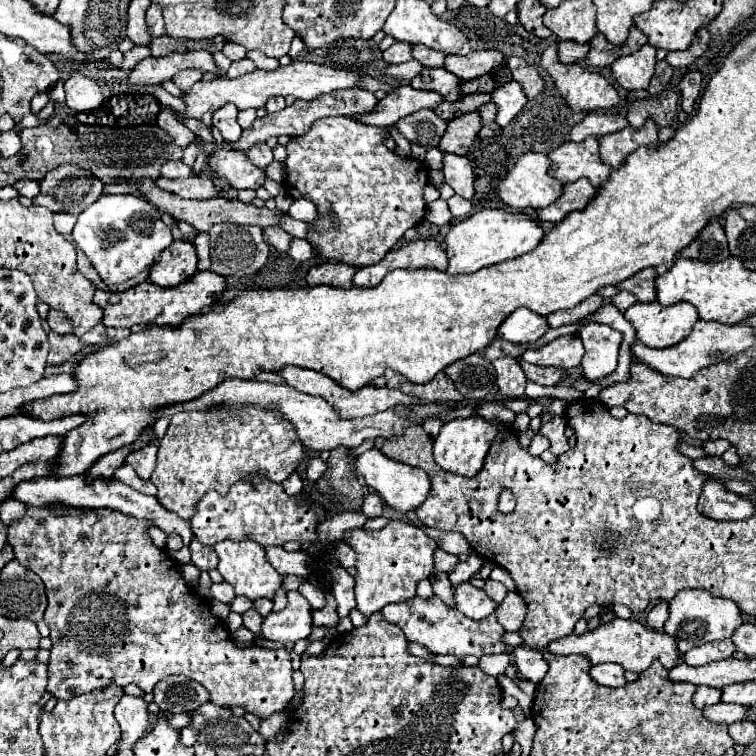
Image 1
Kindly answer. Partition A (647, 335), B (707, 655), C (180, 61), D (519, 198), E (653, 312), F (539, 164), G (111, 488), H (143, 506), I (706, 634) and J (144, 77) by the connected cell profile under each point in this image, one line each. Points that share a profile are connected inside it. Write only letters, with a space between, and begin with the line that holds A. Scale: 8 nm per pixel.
A E
B
C J
D F
G H
I

